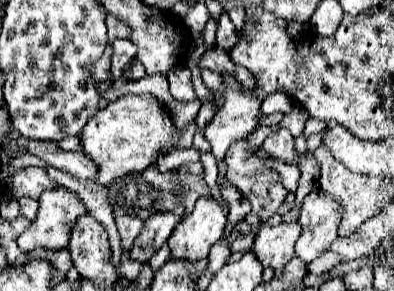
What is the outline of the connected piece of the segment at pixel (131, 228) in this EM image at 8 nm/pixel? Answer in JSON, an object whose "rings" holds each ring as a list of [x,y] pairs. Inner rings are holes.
{"rings":[[[120,216],[120,218],[116,218],[116,226],[118,226],[120,238],[122,238],[122,248],[128,252],[132,248],[134,238],[142,230],[142,220],[136,216]]]}

